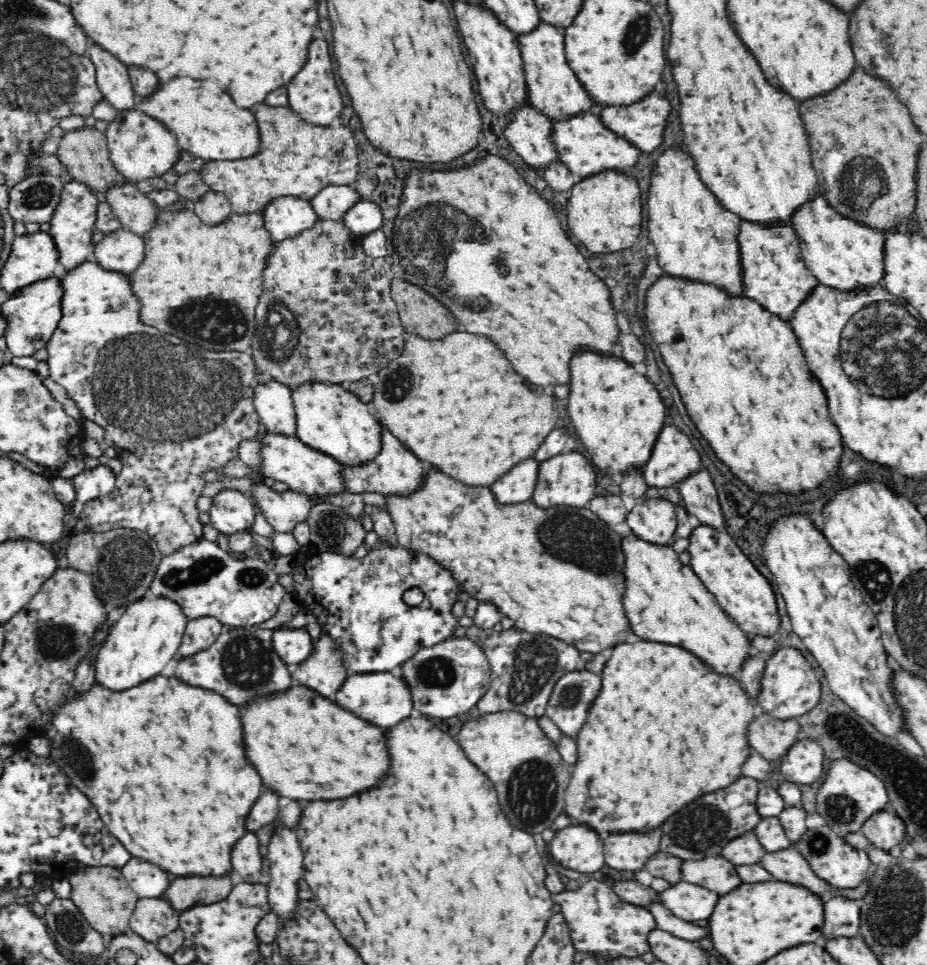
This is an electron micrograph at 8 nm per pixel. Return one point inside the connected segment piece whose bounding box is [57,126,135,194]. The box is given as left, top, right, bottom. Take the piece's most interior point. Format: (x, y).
(84, 152)

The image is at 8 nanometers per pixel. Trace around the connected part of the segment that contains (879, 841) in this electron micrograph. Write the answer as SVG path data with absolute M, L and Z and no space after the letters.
M882 811L870 818L865 824L862 833L870 842L883 851L892 852L894 846L907 844L906 824L896 816L887 811Z

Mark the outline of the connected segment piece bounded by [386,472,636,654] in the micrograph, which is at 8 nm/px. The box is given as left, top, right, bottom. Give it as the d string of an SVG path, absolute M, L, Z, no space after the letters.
M442 472L430 474L430 480L426 480L426 488L422 488L422 492L418 491L413 498L386 498L386 501L387 510L395 525L397 541L402 550L406 551L407 554L418 555L418 558L430 559L434 566L442 567L442 570L448 571L450 578L454 579L454 583L456 583L456 592L462 590L479 601L492 603L498 607L502 614L506 614L509 619L514 620L515 628L538 635L554 636L558 640L564 640L564 643L576 646L579 653L590 652L590 654L598 654L602 650L616 648L622 642L622 634L636 636L636 632L630 628L630 620L628 620L626 608L624 608L627 578L624 536L620 535L614 528L610 528L605 520L602 520L590 509L561 506L542 510L531 500L506 506L498 504L494 500L494 496L490 496L490 488L476 488L476 486L470 488L466 484L454 482L448 476L442 476Z

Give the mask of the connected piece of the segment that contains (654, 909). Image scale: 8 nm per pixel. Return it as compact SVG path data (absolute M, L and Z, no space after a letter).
M660 900L651 901L646 908L655 916L658 929L666 930L674 933L676 936L694 941L708 937L704 934L702 928L679 919L669 908L662 905Z

